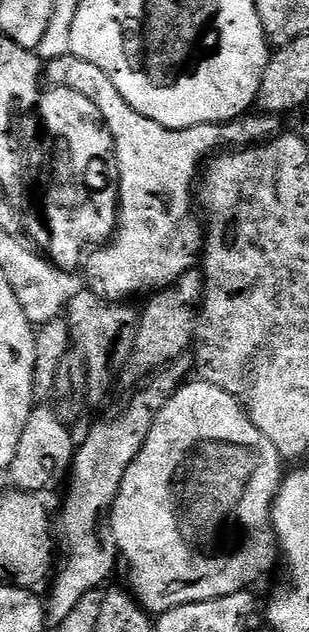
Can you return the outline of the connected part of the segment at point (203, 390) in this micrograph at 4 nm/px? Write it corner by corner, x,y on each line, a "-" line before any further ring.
202,378
192,379
190,382
184,382
183,385
174,392
169,398
169,402
165,402
165,406
161,410
161,414
157,414
157,422
153,422
153,430
149,430
149,438
145,438
145,446
141,446
141,454
137,454
137,458
133,458
133,466
129,466
129,470
125,470
125,478
121,482
121,490
117,494
117,498
113,502
113,510
111,511
111,529
113,530
113,538
115,544
119,548
119,555
131,567
131,585
130,591
133,593
136,600
147,609
151,614
162,614
168,612
171,608
177,606
185,606
186,604
196,604
197,602
205,602
213,598
221,598
229,594
237,594
238,592
246,592
262,578
266,572
271,572
275,568
275,563
280,563
281,560
281,541
278,534
275,533
275,497
279,495
279,485
283,482
285,475
285,461
282,454
277,450
277,446
273,446
273,442
265,436
261,430
257,430
257,426
251,421
242,404
231,396
225,390
221,390
217,386
213,386
209,382
205,382

